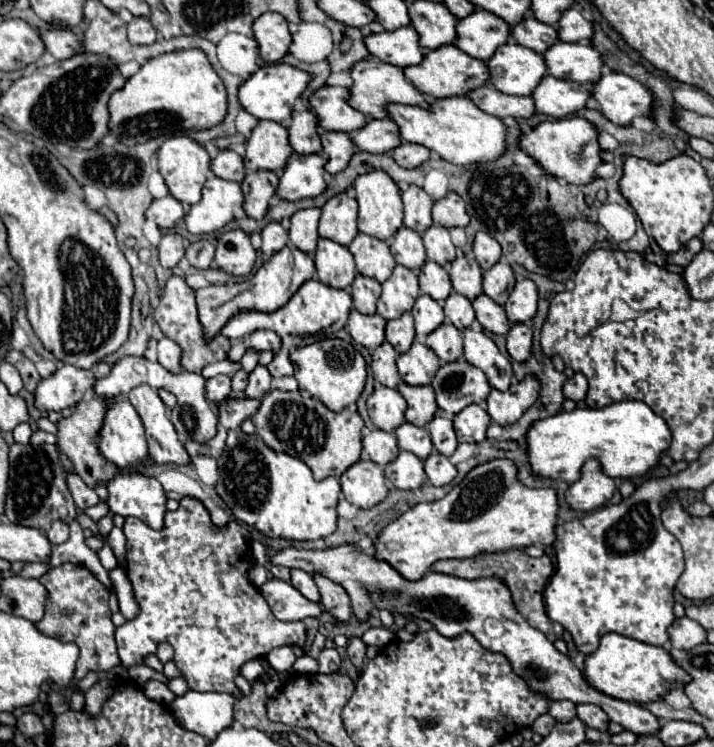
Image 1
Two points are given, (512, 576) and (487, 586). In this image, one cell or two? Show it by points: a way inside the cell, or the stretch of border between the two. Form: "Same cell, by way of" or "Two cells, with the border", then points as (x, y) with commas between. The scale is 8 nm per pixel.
Two cells, with the border (431, 570), (471, 580), (491, 576), (499, 577), (508, 586), (518, 611), (526, 618), (526, 621), (534, 629), (539, 629), (544, 633), (554, 644)

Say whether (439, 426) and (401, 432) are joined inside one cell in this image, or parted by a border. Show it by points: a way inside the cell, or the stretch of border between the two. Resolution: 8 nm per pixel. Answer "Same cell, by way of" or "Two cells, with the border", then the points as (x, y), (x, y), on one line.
Two cells, with the border (427, 428), (427, 430), (430, 432), (435, 452)

